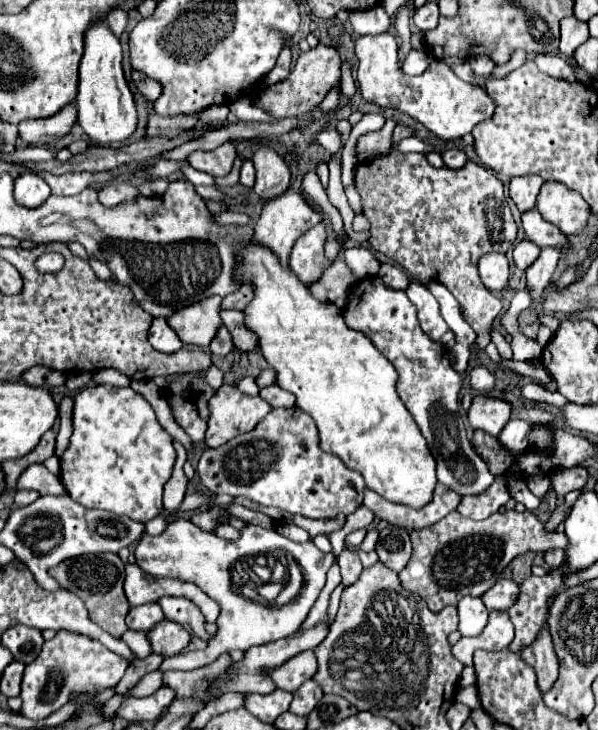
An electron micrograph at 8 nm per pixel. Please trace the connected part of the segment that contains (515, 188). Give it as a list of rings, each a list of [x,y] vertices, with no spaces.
[[[523,175],[523,177],[511,179],[509,195],[521,213],[535,207],[535,199],[537,199],[537,193],[541,189],[541,183],[543,183],[543,179],[535,177],[535,175]]]

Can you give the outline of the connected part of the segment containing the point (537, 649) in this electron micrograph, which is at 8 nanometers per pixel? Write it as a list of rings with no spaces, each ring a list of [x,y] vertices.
[[[543,627],[537,635],[537,639],[533,641],[533,645],[525,645],[521,649],[521,657],[525,663],[535,665],[535,673],[537,673],[537,685],[541,691],[551,689],[553,681],[557,679],[559,673],[559,665],[557,665],[557,657],[553,653],[553,643],[549,637],[549,631]]]

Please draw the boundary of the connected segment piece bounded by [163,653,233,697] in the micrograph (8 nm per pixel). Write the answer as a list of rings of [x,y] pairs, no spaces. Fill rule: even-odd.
[[[223,653],[211,665],[205,665],[195,671],[165,671],[163,685],[175,689],[177,697],[189,697],[193,693],[203,693],[205,687],[217,681],[217,677],[221,677],[231,665],[233,665],[231,655]]]

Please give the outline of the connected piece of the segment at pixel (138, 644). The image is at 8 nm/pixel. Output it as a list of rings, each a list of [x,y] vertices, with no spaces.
[[[129,629],[121,639],[129,645],[129,649],[133,649],[135,657],[143,659],[143,657],[151,655],[151,643],[147,639],[147,633],[143,633],[143,631],[131,631]]]

